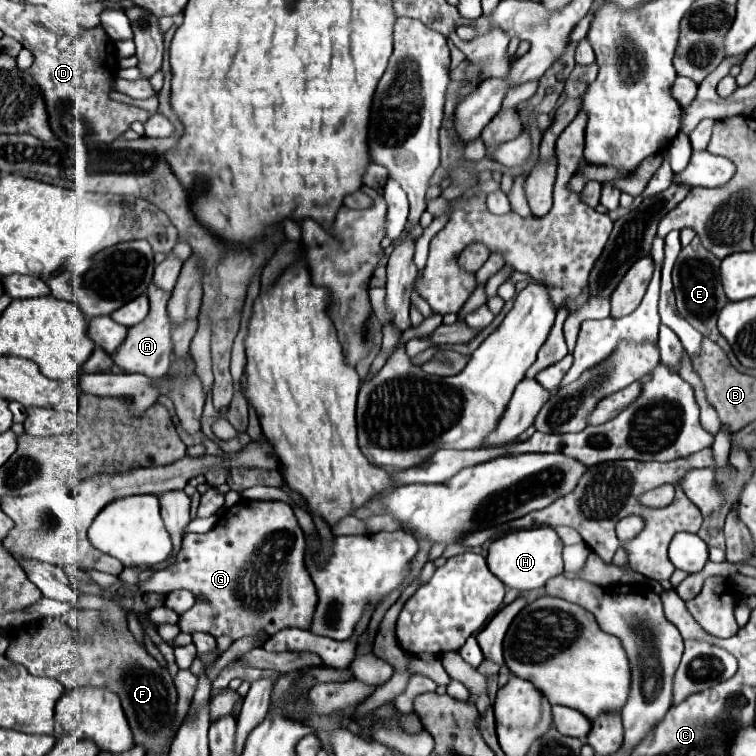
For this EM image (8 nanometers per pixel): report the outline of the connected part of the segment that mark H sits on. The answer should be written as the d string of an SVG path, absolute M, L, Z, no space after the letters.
M551 527L521 529L521 531L511 531L489 545L487 565L491 573L499 577L507 587L513 587L517 591L531 591L543 587L551 577L563 573L561 551L563 543Z

